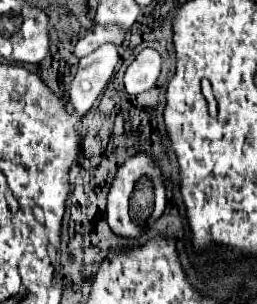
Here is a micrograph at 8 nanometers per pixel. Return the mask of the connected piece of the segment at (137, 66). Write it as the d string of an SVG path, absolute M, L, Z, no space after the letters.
M146 48L128 66L124 74L124 86L128 94L140 94L156 86L162 70L162 56L154 48Z

